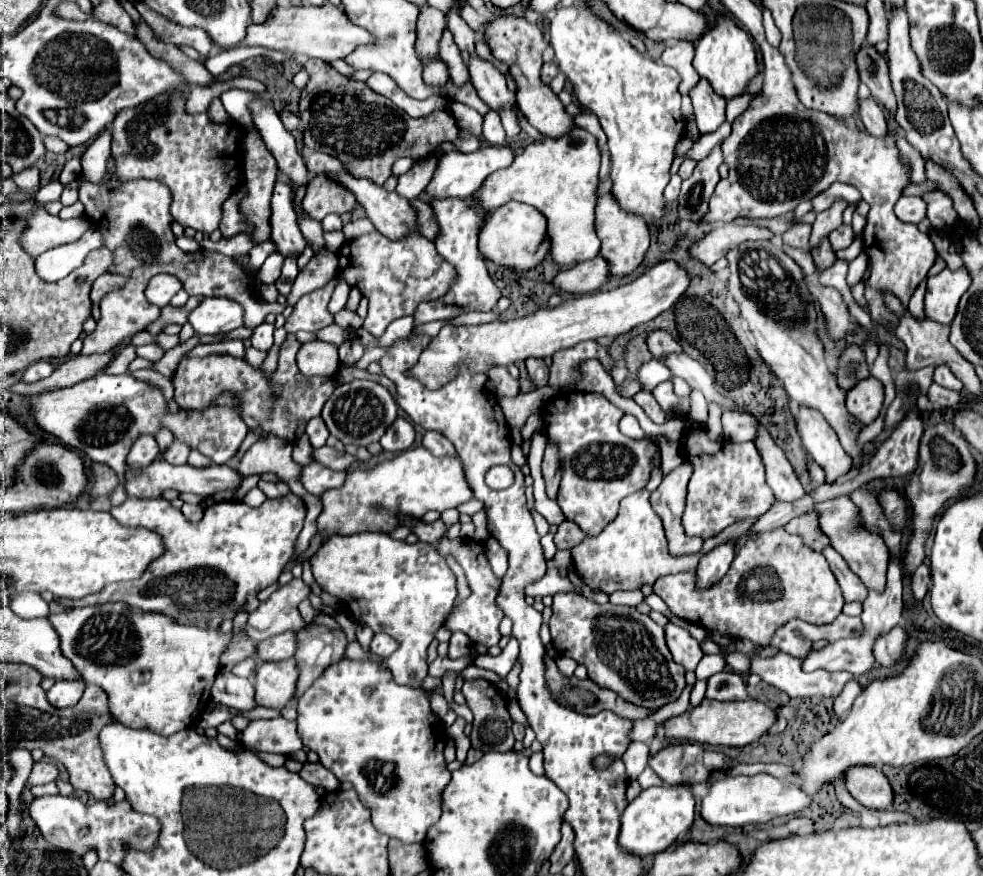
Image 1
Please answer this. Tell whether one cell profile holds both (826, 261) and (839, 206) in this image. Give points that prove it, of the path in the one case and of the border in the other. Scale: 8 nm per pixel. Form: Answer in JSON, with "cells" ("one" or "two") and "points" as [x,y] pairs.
{"cells":"two","points":[[810,249],[816,247],[817,244],[820,244],[820,241],[822,241],[822,239],[825,239],[827,236],[829,236]]}

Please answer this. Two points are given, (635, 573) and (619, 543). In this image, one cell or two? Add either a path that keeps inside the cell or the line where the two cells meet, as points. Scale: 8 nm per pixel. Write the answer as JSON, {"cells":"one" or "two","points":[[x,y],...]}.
{"cells":"one","points":[[633,557]]}

